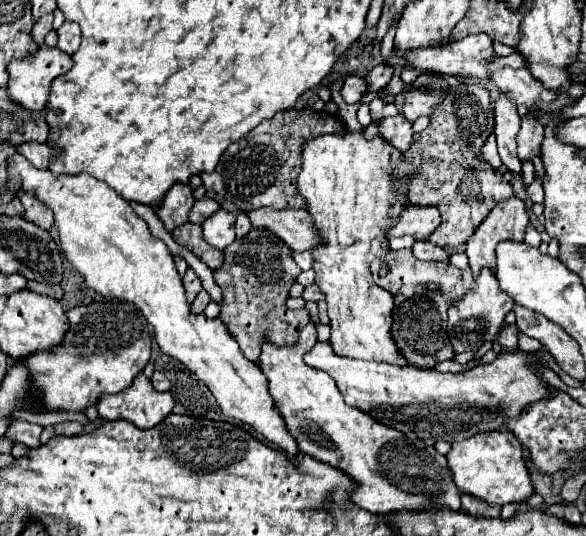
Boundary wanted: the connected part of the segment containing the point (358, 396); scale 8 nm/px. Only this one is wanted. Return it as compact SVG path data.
M316 341L314 347L304 355L304 361L308 367L326 371L340 389L346 405L360 409L368 415L372 415L382 425L388 425L400 433L414 433L420 439L434 439L434 441L448 441L456 443L462 439L470 439L472 435L486 433L486 431L500 431L506 427L508 419L518 417L528 405L550 399L554 393L554 387L550 387L542 375L540 369L548 367L548 363L538 357L536 351L506 351L500 353L492 363L464 371L464 373L440 373L434 369L416 369L416 367L394 367L388 363L372 363L372 361L358 361L348 357L338 357L330 343Z

